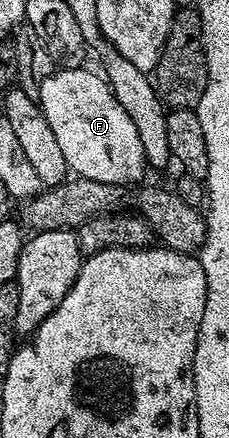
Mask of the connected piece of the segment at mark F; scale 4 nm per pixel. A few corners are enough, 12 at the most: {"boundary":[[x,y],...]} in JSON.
{"boundary":[[58,68],[36,96],[70,170],[140,182],[143,139],[100,72]]}

